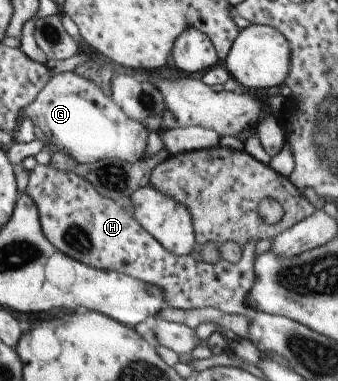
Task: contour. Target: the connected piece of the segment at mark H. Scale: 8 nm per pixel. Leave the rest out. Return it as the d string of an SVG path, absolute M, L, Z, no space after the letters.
M38 164L29 172L26 191L37 205L41 229L45 237L65 255L95 267L95 269L115 270L131 275L135 279L141 279L149 285L159 287L163 293L163 299L167 299L169 308L189 311L198 310L201 307L215 307L224 314L235 313L235 315L253 318L258 314L258 311L252 307L247 307L245 299L247 299L247 293L251 294L255 277L257 277L253 271L253 261L259 241L247 241L247 245L243 245L242 257L237 263L229 263L224 258L217 263L206 263L195 260L190 254L175 255L167 251L148 231L139 225L139 222L122 205L103 197L87 179L83 179L81 175L71 171L59 171L50 164Z

